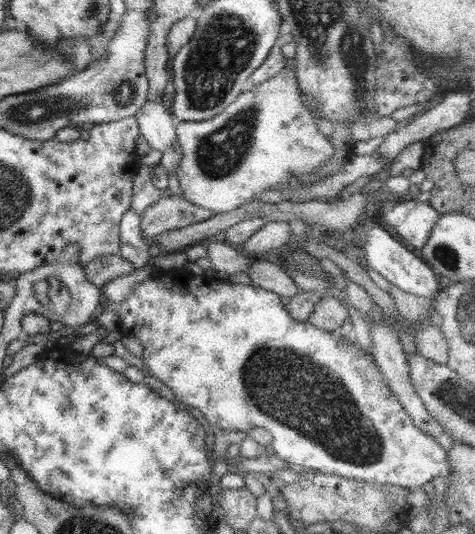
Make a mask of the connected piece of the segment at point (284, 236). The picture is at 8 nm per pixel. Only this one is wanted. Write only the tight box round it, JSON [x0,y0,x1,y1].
[244,222,292,257]

